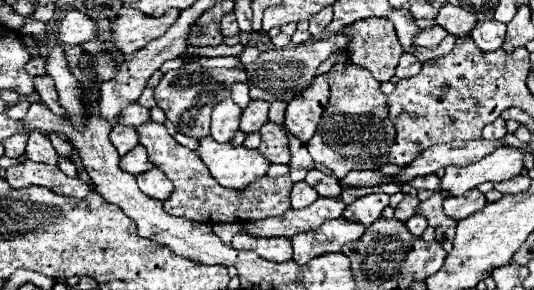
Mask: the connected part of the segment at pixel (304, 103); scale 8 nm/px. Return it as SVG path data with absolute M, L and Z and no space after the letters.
M321 74L313 80L313 86L309 86L309 90L305 90L303 94L289 102L285 114L285 128L303 144L309 142L317 130L327 100L329 100L327 74Z

